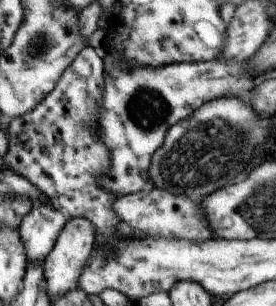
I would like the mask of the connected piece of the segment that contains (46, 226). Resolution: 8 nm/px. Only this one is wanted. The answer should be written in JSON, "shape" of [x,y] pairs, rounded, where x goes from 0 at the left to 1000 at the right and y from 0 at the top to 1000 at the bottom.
{"shape":[[[120,660],[116,683],[80,709],[65,752],[94,814],[101,859],[159,853],[174,840],[239,725],[217,683],[181,660]]]}

